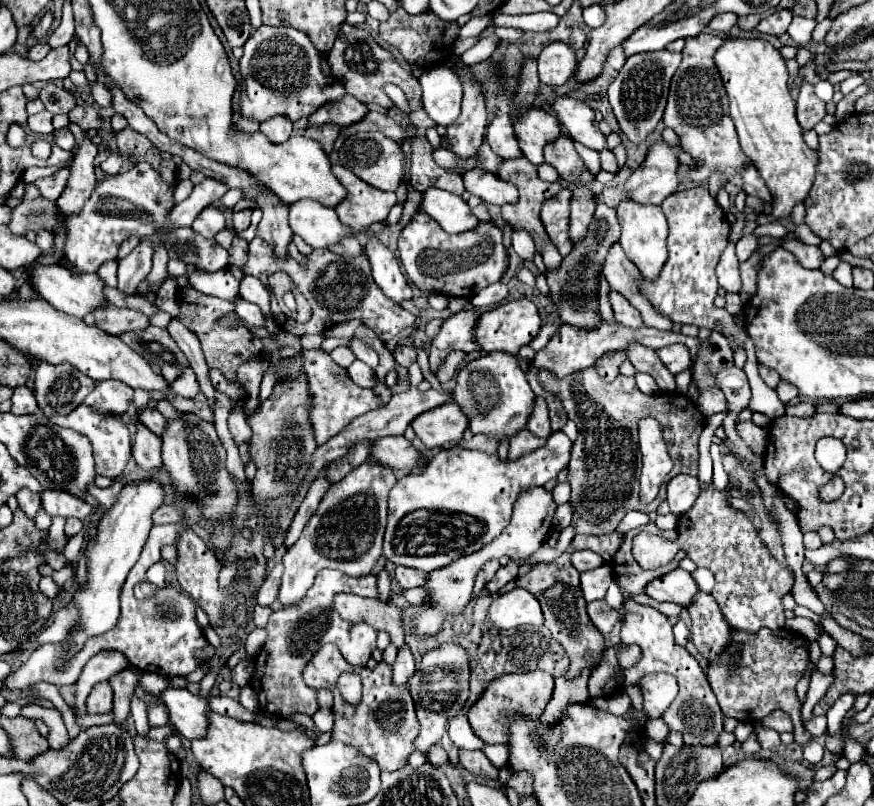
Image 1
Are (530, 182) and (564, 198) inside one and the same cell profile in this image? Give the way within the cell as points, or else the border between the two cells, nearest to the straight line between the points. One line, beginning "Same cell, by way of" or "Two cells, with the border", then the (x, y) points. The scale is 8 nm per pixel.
Two cells, with the border (563, 258), (554, 242), (550, 239), (550, 236), (546, 233), (546, 228), (541, 220), (541, 208), (548, 199), (558, 196), (565, 186)

